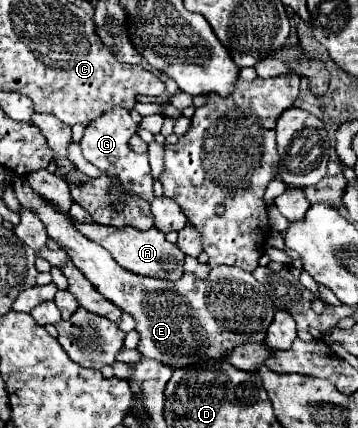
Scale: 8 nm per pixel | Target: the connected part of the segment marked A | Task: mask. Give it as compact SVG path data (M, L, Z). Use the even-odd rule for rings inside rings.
M73 217L71 221L73 225L77 225L79 233L89 237L89 241L95 241L101 247L105 247L113 255L113 259L127 271L157 279L169 279L169 281L177 281L183 275L183 257L185 257L183 251L177 245L165 241L165 235L155 227L147 231L139 231L135 227L105 227L97 223L79 223Z

